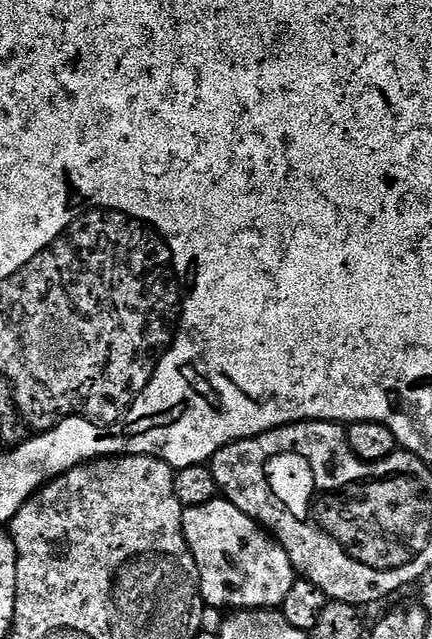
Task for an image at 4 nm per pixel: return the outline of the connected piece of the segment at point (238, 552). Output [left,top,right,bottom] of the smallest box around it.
[184,499,298,611]

